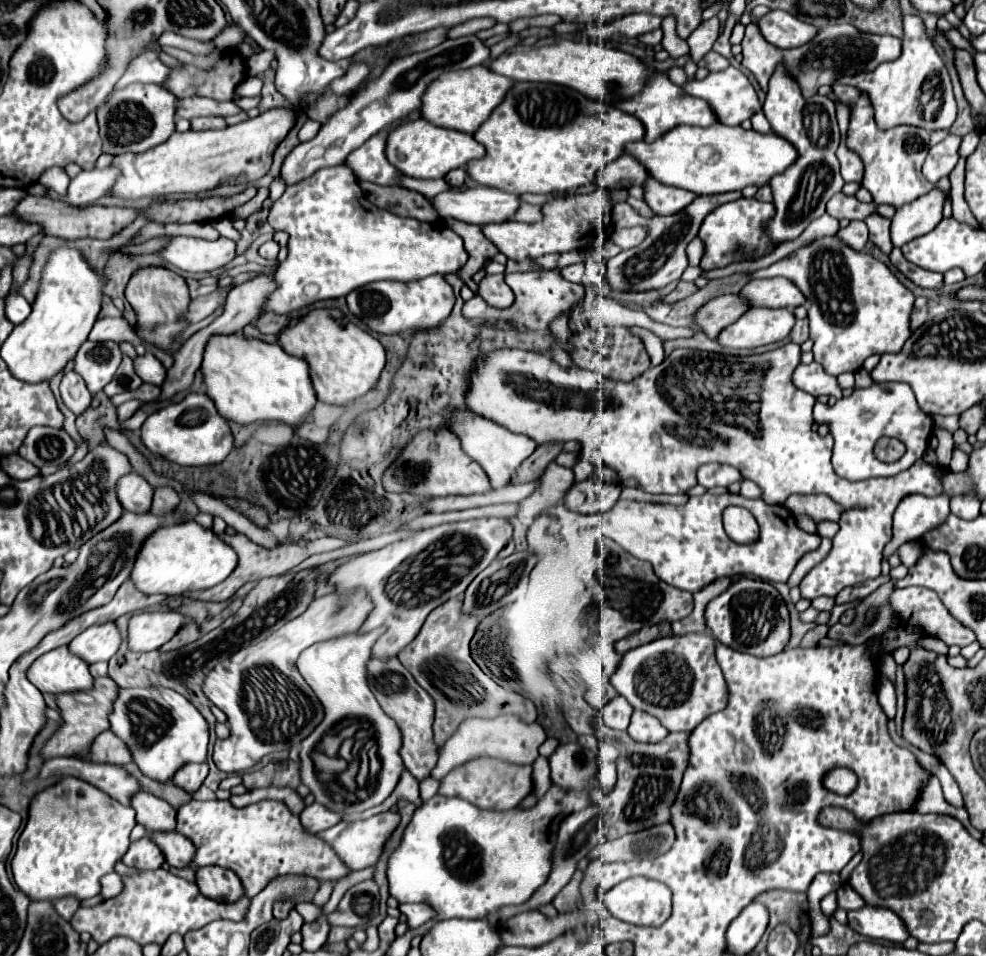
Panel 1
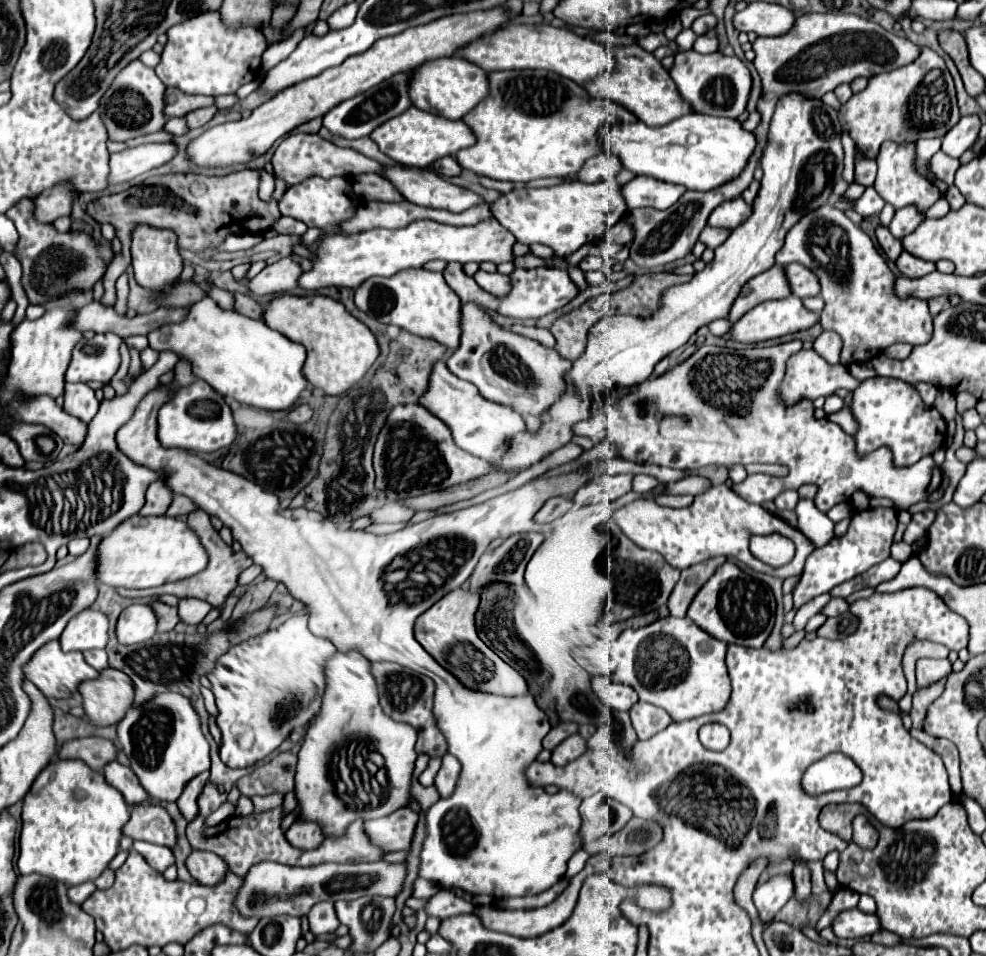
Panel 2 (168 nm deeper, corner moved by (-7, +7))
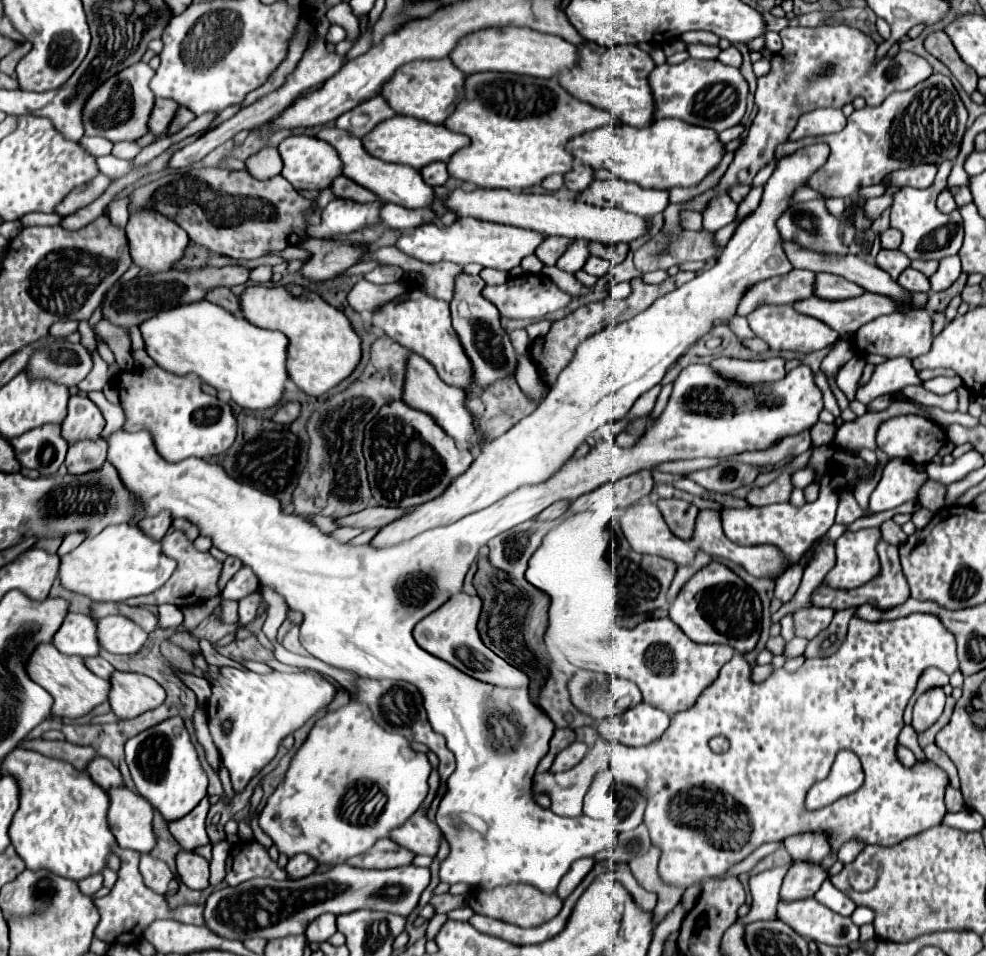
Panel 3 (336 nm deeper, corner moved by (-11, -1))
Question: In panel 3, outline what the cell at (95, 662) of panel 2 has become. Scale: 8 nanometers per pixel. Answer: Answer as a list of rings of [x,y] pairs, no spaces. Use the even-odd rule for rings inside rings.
[[[88,657],[86,659],[86,667],[94,673],[94,675],[98,675],[98,677],[102,677],[102,679],[110,679],[110,675],[114,673],[114,667],[104,659],[104,657]]]

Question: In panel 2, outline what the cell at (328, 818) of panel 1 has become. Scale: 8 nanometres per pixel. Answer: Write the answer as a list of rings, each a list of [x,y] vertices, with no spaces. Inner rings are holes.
[[[294,821],[292,827],[286,831],[286,839],[292,847],[310,851],[324,841],[324,835],[322,835],[322,829],[312,821]]]

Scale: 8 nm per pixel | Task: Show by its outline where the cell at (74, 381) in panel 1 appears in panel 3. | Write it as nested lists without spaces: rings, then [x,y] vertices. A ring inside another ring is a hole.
[[[72,395],[68,401],[68,415],[62,421],[62,437],[68,443],[80,439],[98,439],[104,429],[100,409],[86,395]]]

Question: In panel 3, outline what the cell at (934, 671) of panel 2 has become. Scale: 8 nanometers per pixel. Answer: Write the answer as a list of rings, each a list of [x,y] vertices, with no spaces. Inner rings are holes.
[[[932,687],[932,689],[924,691],[914,705],[912,727],[920,733],[920,731],[928,729],[932,723],[936,723],[936,719],[940,717],[940,713],[944,709],[944,701],[946,701],[946,695],[944,695],[942,687]]]

